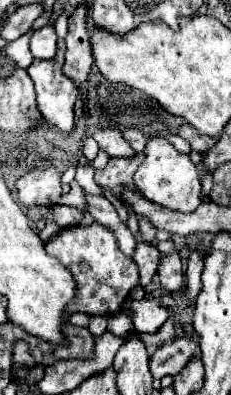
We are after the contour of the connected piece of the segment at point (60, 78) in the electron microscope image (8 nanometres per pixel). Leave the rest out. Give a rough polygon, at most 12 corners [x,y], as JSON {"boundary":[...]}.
{"boundary":[[66,45],[26,69],[42,117],[62,131],[74,123],[78,87],[62,73]]}

